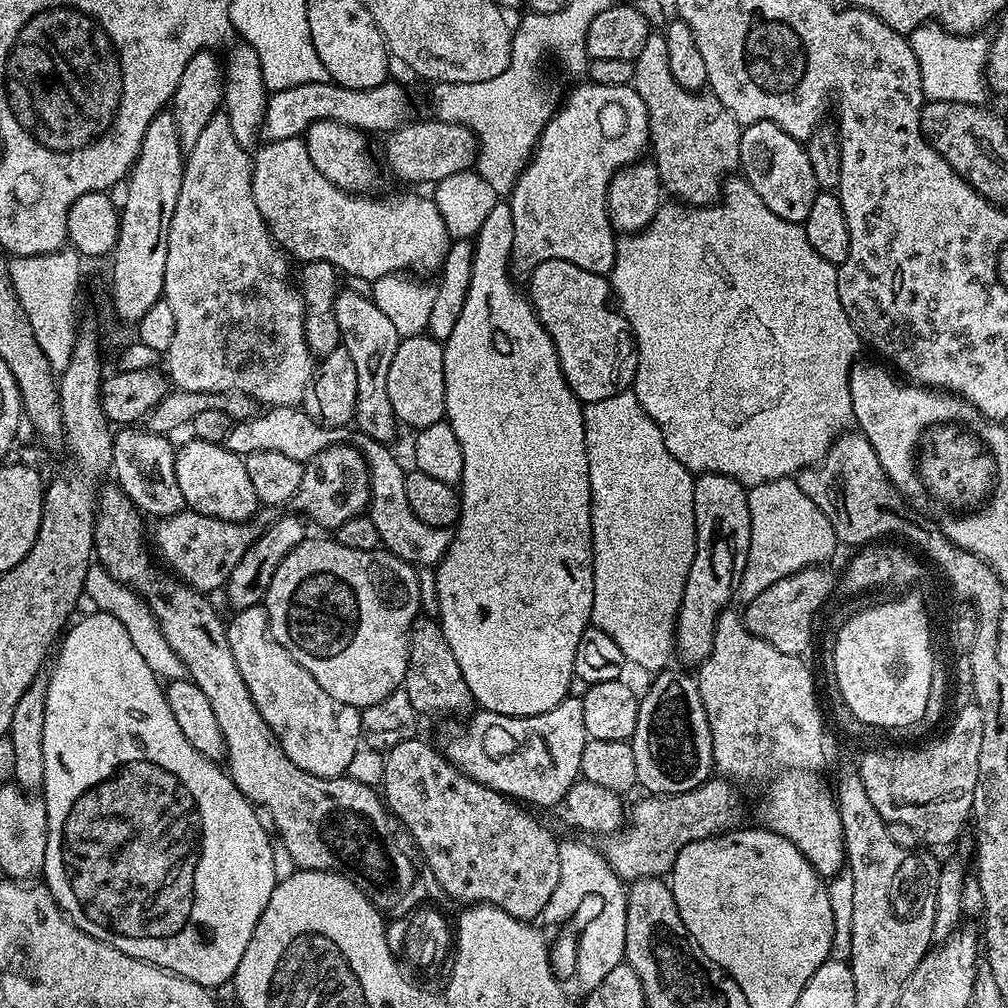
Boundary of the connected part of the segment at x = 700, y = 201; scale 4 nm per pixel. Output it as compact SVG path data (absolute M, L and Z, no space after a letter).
M650 34L646 38L646 46L642 46L642 54L638 54L632 66L632 82L631 87L636 89L638 98L642 98L642 102L646 102L646 110L648 111L648 138L650 141L650 156L656 165L658 174L660 175L660 187L665 193L668 192L669 197L679 198L688 206L703 206L706 204L715 204L722 195L724 181L729 179L730 174L735 173L740 168L740 134L742 125L734 118L734 114L730 114L730 110L726 110L726 106L722 106L722 102L718 102L718 98L712 95L711 91L701 90L699 92L691 92L682 86L678 86L678 82L674 82L674 78L670 74L670 58L666 58L666 42L663 35Z

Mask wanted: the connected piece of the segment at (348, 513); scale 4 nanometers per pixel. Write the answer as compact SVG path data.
M334 442L323 448L314 458L303 461L302 480L298 482L298 490L290 501L293 508L305 521L317 524L320 528L334 530L342 526L342 522L350 522L350 518L361 515L368 507L368 499L372 493L372 483L368 477L368 463L364 456L351 443Z

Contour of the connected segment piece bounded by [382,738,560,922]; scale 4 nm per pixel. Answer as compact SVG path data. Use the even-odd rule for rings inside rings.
M420 739L398 742L398 746L387 749L382 796L391 815L404 823L405 830L420 847L437 886L450 899L461 900L464 906L492 904L495 908L506 910L506 914L515 920L535 921L543 913L546 902L550 902L554 886L558 886L560 846L557 837L552 837L551 832L528 813L531 811L527 807L474 782L458 771L443 751L436 749L435 752Z

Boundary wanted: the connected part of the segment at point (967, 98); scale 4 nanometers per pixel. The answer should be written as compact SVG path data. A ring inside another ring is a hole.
M919 24L910 34L914 58L918 58L918 70L922 74L922 90L925 101L945 100L959 104L983 105L990 89L986 79L989 37L984 34L956 36L940 24Z

